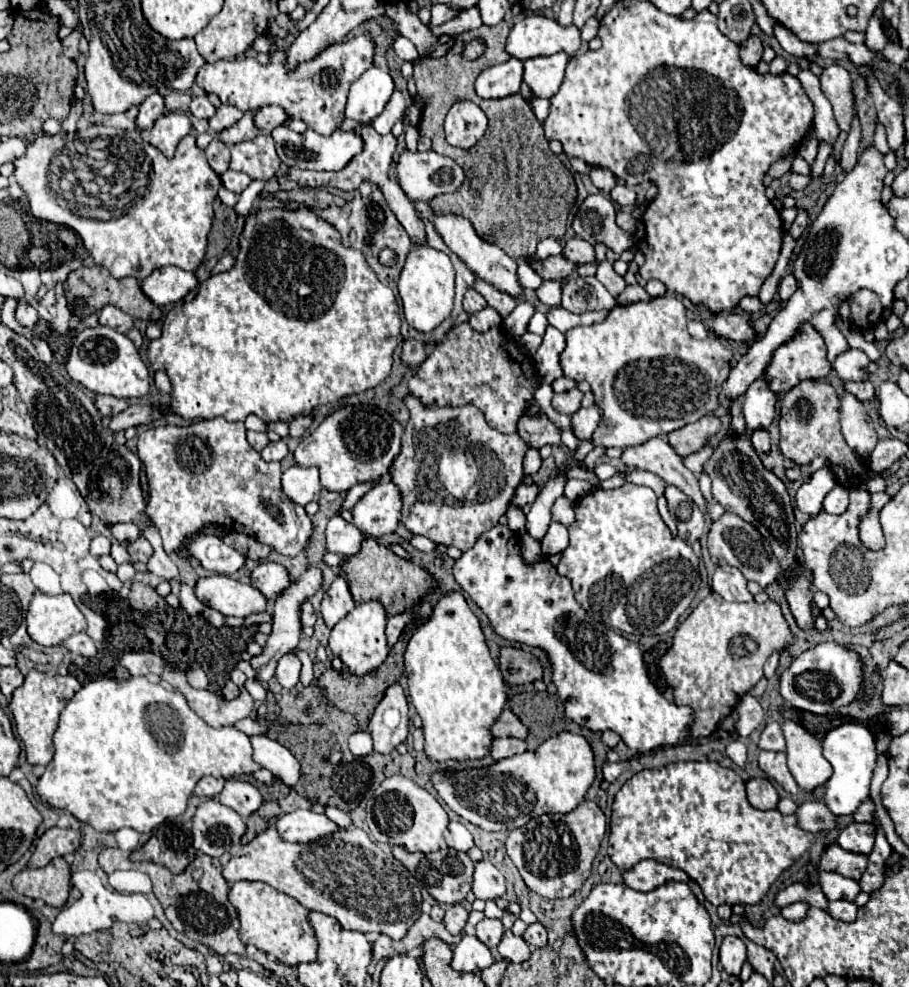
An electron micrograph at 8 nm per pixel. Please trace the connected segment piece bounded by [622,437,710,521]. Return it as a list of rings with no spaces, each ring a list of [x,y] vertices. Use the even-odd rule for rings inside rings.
[[[656,437],[644,445],[624,449],[622,461],[630,467],[656,473],[668,485],[676,485],[680,491],[684,491],[702,509],[704,517],[710,521],[708,503],[700,491],[696,475],[684,465],[684,459],[676,453],[676,449],[666,439]]]

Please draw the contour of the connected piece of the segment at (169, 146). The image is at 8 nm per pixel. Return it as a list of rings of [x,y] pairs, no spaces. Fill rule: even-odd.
[[[166,113],[160,119],[156,119],[152,129],[144,129],[140,133],[150,145],[160,149],[170,159],[170,157],[174,157],[178,141],[184,135],[188,135],[190,129],[192,129],[192,125],[184,113]]]

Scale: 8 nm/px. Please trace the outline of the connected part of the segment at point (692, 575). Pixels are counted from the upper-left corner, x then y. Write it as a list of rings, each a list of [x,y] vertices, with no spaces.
[[[626,483],[612,491],[594,489],[576,503],[576,521],[570,525],[570,545],[564,549],[556,569],[572,581],[576,601],[592,619],[626,635],[652,637],[672,631],[680,615],[690,607],[700,589],[698,565],[700,561],[692,547],[672,537],[668,525],[662,521],[654,491]]]

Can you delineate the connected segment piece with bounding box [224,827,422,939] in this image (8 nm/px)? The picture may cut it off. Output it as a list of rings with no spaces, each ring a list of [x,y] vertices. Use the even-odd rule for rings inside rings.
[[[270,827],[230,857],[224,867],[224,879],[228,883],[268,883],[298,899],[308,909],[338,919],[344,929],[360,933],[376,931],[392,939],[402,939],[422,913],[422,895],[410,879],[410,871],[356,827],[342,829],[308,845],[288,843]]]

